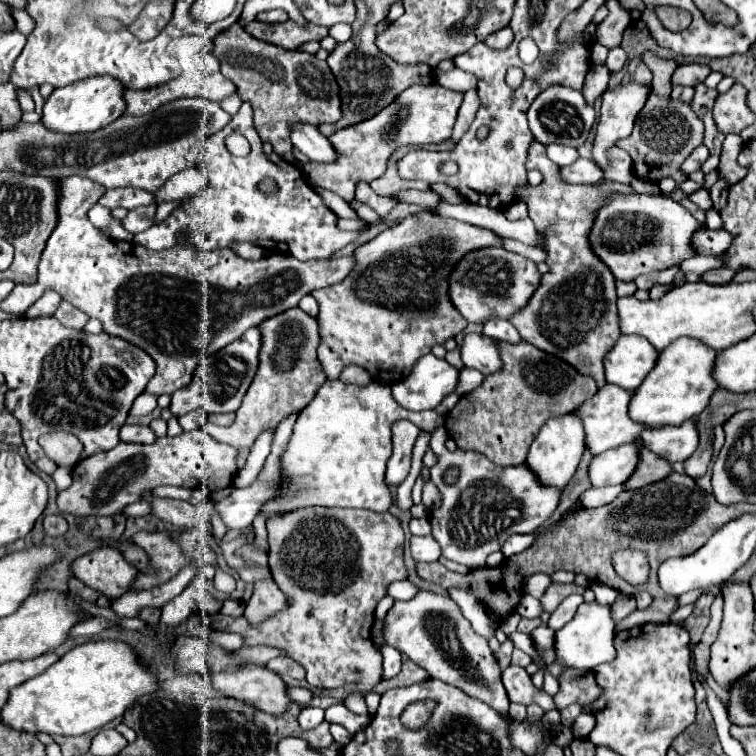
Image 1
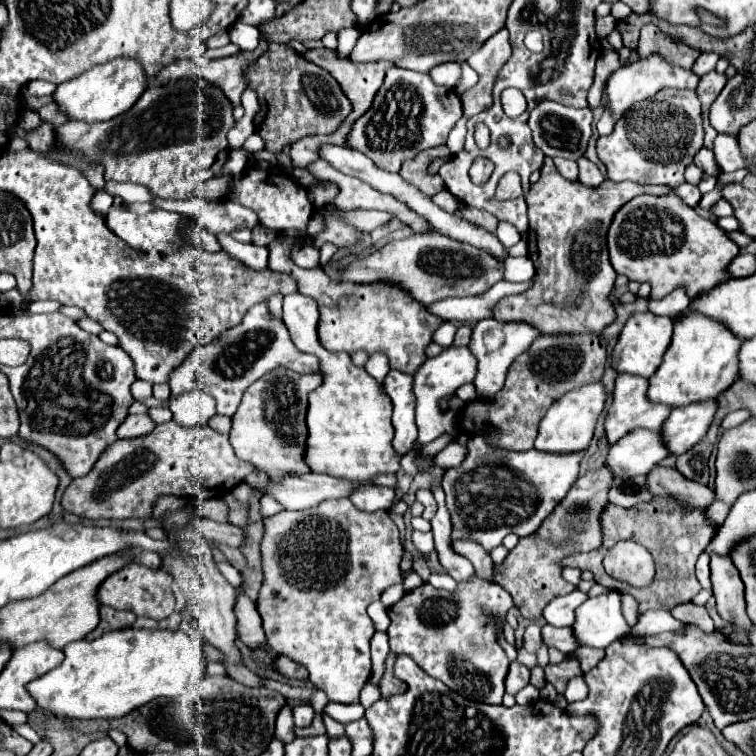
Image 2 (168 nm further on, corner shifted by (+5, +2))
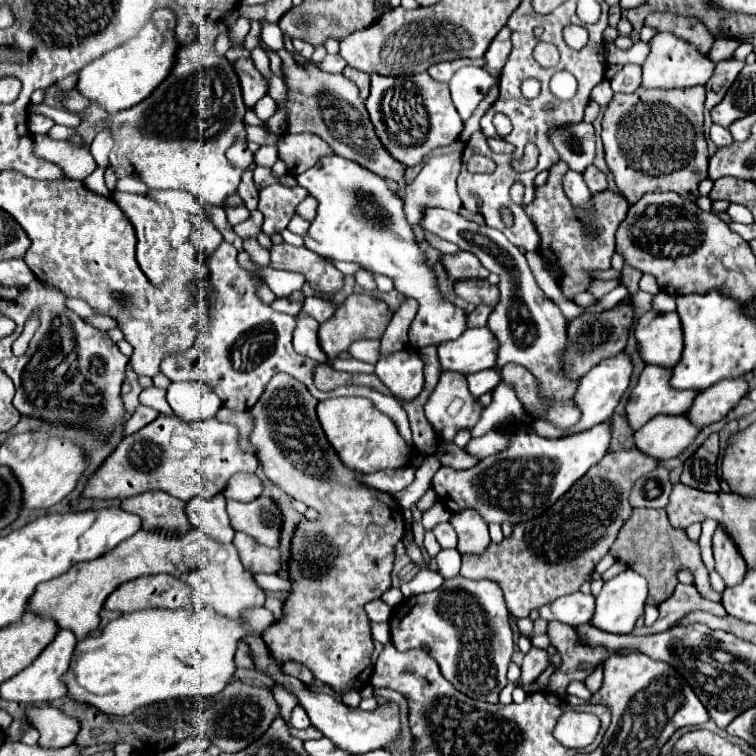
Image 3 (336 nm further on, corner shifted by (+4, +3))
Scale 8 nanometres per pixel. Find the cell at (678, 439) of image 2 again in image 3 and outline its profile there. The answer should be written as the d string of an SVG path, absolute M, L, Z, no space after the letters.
M743 376L735 380L721 380L715 388L707 388L707 392L699 392L687 416L701 428L723 420L741 398L749 392L749 384Z

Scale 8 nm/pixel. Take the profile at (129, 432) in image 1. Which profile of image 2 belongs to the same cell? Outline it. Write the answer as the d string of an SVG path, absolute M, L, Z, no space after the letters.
M128 415L124 423L118 427L118 439L132 439L132 437L142 437L146 433L154 431L154 423L148 415Z

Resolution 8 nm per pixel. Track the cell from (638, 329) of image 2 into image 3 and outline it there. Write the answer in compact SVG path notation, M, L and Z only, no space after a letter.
M647 312L641 316L635 336L647 364L675 366L683 352L683 328L677 312Z

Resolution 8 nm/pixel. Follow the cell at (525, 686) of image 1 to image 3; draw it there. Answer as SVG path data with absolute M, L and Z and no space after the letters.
M531 648L525 654L523 666L521 666L521 682L523 684L535 682L547 670L547 666L549 666L549 654L547 654L547 650Z

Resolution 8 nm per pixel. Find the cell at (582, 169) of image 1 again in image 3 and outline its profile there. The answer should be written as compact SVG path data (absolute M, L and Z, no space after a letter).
M589 166L589 168L583 172L583 178L585 178L585 182L587 182L587 186L589 186L589 190L591 190L593 194L607 190L607 178L605 178L605 174L603 174L601 170L597 170L595 166Z

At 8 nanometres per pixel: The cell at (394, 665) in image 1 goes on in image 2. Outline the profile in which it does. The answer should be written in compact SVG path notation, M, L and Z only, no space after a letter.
M376 633L372 637L372 675L370 675L370 683L380 685L384 673L386 673L386 657L390 653L388 647L388 637L386 633Z

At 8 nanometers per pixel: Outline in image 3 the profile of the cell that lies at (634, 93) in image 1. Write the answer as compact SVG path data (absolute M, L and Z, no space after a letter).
M659 32L651 40L651 52L643 64L643 84L645 88L687 88L705 84L715 70L715 62L709 60L707 54L699 54L695 46L687 44L687 40L679 40L671 32Z

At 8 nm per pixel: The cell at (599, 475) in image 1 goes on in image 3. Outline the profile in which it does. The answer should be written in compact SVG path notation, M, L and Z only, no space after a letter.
M661 414L635 432L635 444L641 452L667 460L689 448L699 432L701 428L685 414Z

